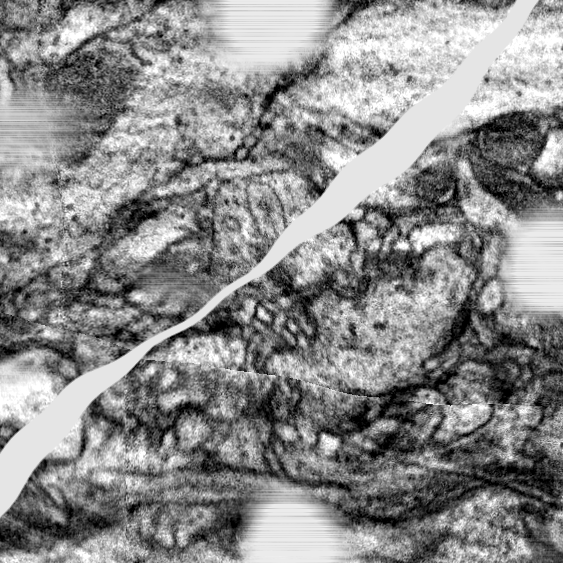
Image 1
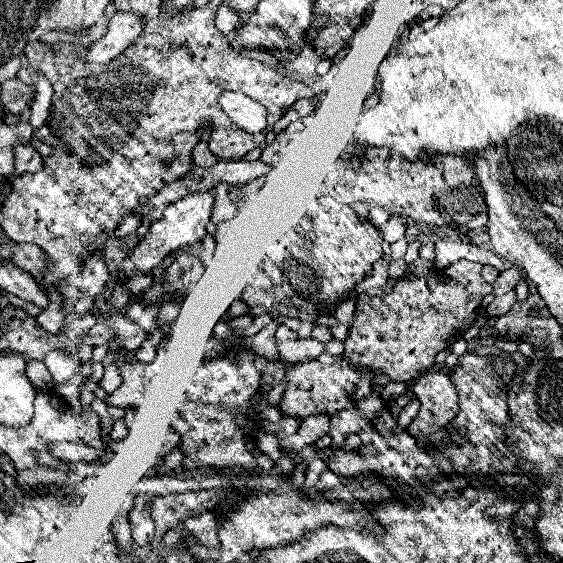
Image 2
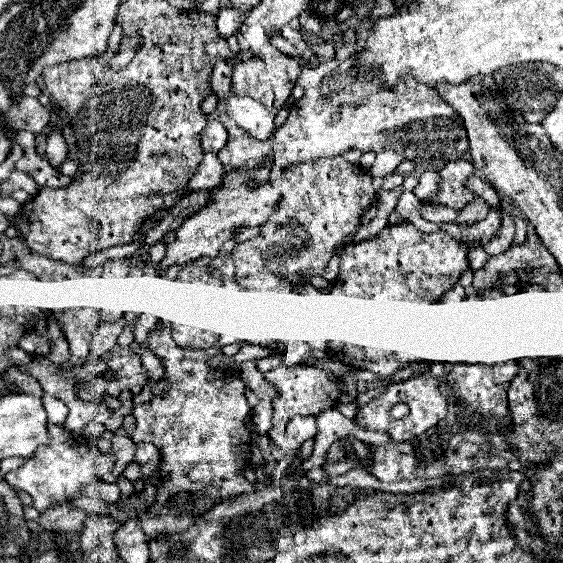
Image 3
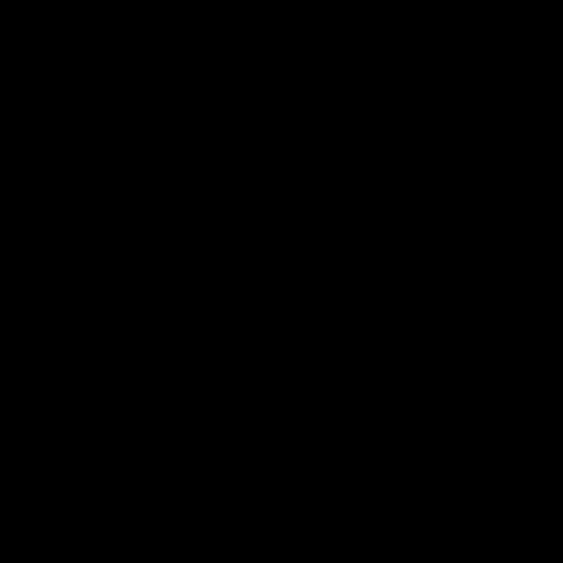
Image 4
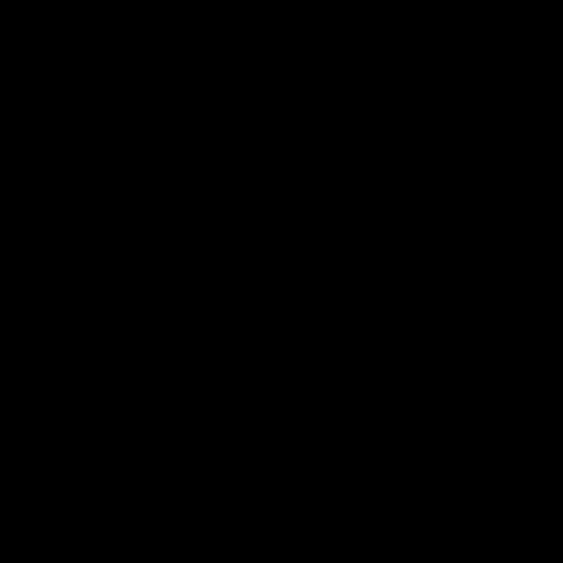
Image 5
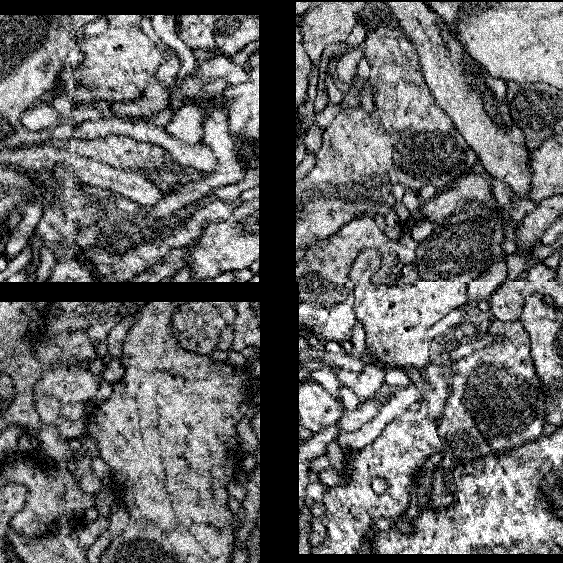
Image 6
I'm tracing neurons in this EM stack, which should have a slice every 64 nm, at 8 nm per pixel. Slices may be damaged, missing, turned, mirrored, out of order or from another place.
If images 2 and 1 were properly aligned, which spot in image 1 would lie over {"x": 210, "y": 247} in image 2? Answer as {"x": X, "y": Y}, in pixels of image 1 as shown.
{"x": 211, "y": 244}

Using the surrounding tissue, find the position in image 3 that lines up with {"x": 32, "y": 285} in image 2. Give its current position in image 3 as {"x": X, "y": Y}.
{"x": 53, "y": 322}

